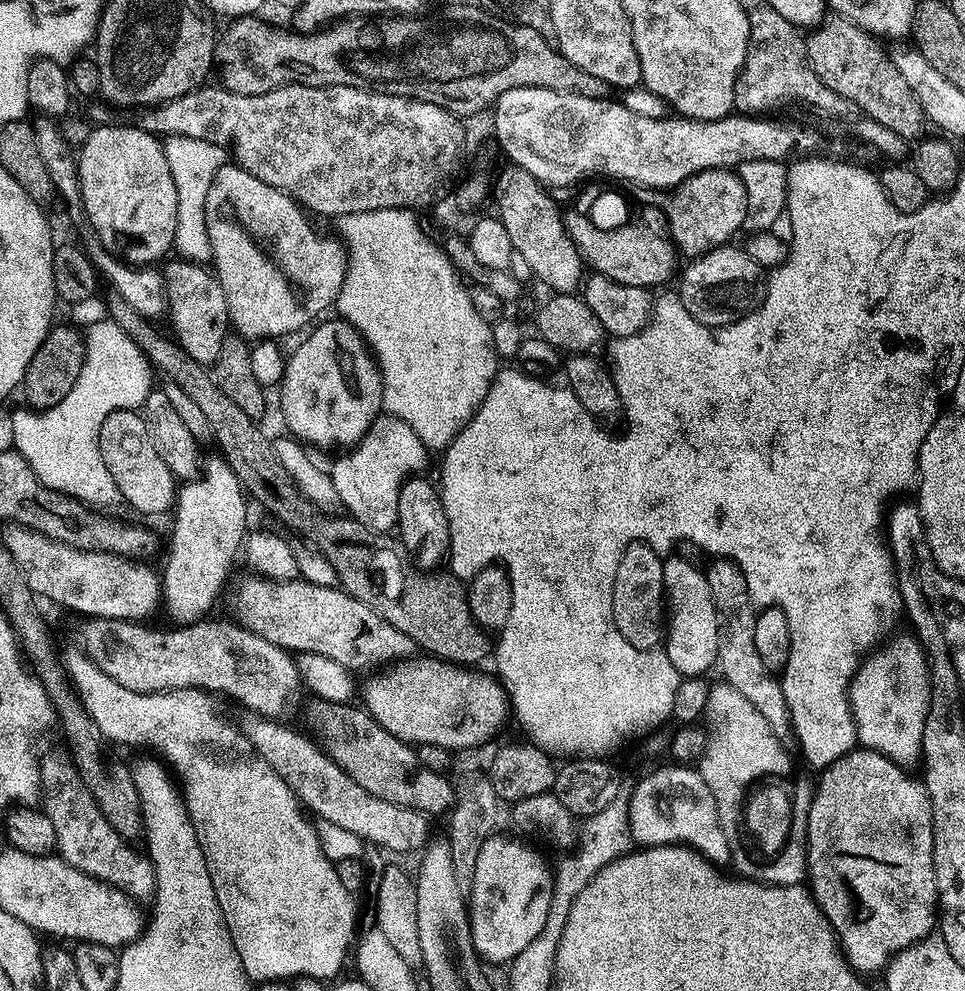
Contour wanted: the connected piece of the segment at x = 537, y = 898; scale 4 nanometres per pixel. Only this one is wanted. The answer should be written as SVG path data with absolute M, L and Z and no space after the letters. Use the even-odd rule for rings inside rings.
M493 834L484 839L478 862L474 862L468 900L468 921L481 961L507 965L542 934L546 914L550 914L553 879L553 869L548 869L538 849L512 836Z

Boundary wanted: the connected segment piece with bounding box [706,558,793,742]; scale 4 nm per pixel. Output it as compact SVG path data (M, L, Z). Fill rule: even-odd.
M716 558L713 564L706 568L708 585L710 586L710 598L714 598L714 610L718 618L718 654L716 655L715 667L720 668L719 675L728 683L728 687L735 689L739 696L746 698L766 722L770 722L770 730L773 736L777 736L781 742L787 741L787 736L793 735L791 712L787 708L786 695L783 693L781 681L773 673L762 666L762 658L758 658L758 650L754 647L754 622L756 621L757 605L752 603L746 578L742 570L736 565L735 560L727 558Z

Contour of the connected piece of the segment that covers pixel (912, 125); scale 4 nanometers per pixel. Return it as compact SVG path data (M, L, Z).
M843 18L825 19L807 33L808 64L830 90L861 108L875 124L900 135L904 141L916 142L925 135L926 119L914 91L906 86L891 55L872 33L862 30L854 22Z

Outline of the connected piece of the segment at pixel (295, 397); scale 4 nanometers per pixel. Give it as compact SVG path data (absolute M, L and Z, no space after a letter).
M343 318L335 319L336 320L328 320L325 322L325 324L317 323L315 327L313 327L311 331L307 333L309 336L306 337L305 340L293 350L292 356L290 352L290 355L287 357L284 376L278 385L278 392L280 392L280 412L282 415L284 415L285 426L292 431L289 433L291 433L295 439L303 442L305 445L311 446L313 449L315 449L314 447L340 448L336 450L351 449L356 443L359 442L359 440L361 440L361 438L363 438L363 436L366 434L366 430L371 426L371 424L374 423L376 417L381 415L384 406L384 383L380 377L380 369L376 367L375 359L368 345L364 343L363 338L360 337L359 330L355 328L354 325L349 324L348 321Z

